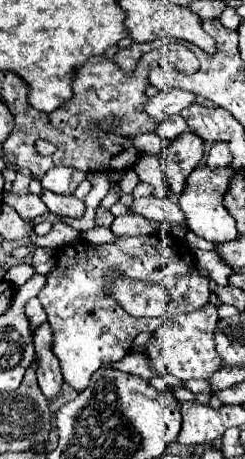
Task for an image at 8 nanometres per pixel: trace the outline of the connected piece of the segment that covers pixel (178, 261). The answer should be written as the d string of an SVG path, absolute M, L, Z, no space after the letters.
M151 233L143 237L117 237L111 245L91 245L87 241L77 241L73 245L67 245L59 249L57 267L47 275L47 285L39 293L39 301L43 309L47 311L47 321L53 329L53 353L59 359L61 373L65 383L71 385L77 393L87 389L93 373L101 367L109 367L123 359L133 339L144 331L153 331L162 323L155 323L155 318L131 317L113 297L109 287L109 275L121 275L131 277L135 281L147 281L151 285L165 285L169 295L187 295L187 311L197 311L203 305L209 303L209 279L197 271L195 259L191 255L191 249L185 241L177 241L165 233Z

